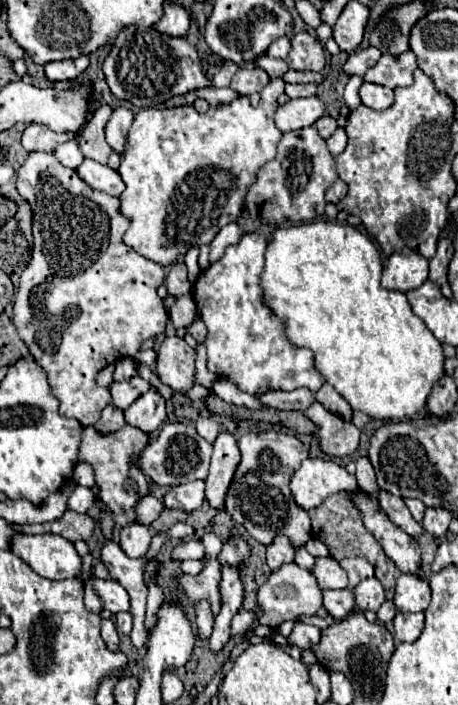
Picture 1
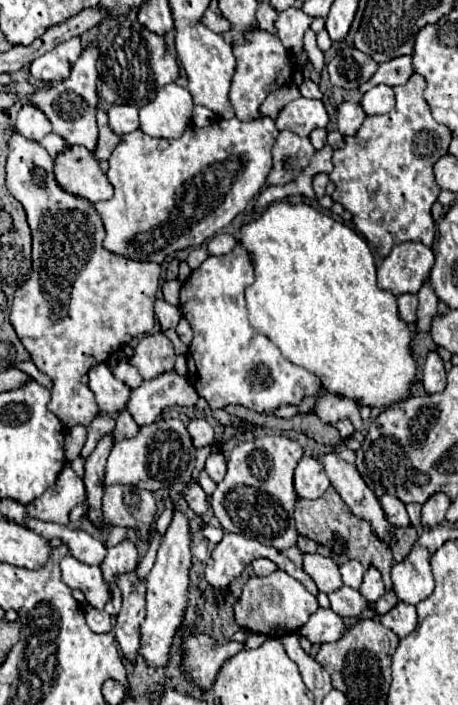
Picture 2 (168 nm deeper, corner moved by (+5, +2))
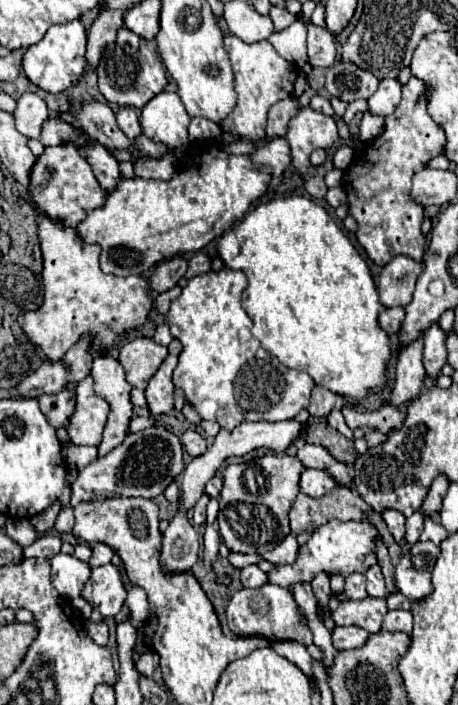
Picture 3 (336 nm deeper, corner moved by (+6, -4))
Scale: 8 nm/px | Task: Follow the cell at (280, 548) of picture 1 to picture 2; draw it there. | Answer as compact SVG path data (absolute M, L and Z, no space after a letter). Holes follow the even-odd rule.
M258 558L252 562L252 568L258 576L270 576L278 566L272 562L272 560L266 560L266 558Z

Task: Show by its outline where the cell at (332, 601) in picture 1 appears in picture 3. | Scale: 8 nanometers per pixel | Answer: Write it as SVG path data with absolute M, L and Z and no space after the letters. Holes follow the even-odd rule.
M365 598L365 600L345 600L331 614L337 626L361 626L371 634L379 632L383 616L387 614L385 598Z

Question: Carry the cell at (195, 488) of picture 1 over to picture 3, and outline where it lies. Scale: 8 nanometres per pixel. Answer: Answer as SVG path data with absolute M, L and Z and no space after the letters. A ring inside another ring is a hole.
M203 494L203 496L199 498L199 502L193 506L193 522L195 522L197 526L205 524L205 508L207 508L207 502L209 502L209 496Z

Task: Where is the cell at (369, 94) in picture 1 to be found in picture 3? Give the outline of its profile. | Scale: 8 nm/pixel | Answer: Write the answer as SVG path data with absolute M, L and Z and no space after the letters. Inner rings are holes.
M397 78L381 80L377 92L369 98L369 110L373 114L381 114L381 116L391 114L401 102L401 88L403 88L403 84Z

